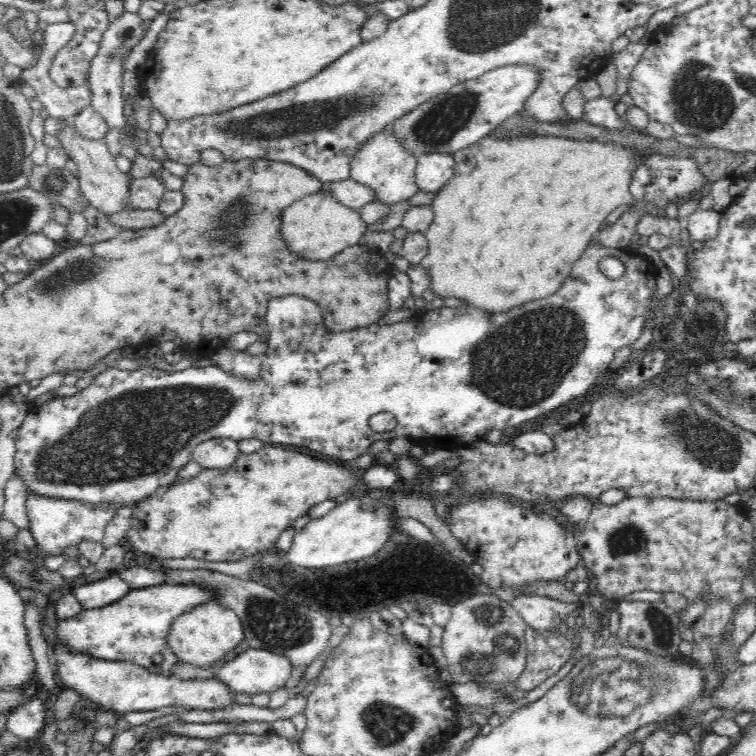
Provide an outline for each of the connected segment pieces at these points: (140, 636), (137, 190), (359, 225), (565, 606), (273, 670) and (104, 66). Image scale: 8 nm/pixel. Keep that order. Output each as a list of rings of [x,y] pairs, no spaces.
[[[164,583],[131,589],[126,596],[108,606],[83,609],[74,618],[56,619],[57,642],[64,647],[68,646],[72,653],[88,653],[94,658],[109,661],[132,661],[154,674],[172,676],[172,666],[181,663],[168,647],[168,632],[172,622],[198,604],[210,601],[214,601],[214,591],[192,583]]]
[[[132,178],[129,182],[129,205],[136,210],[157,209],[165,192],[166,188],[159,178]]]
[[[318,191],[287,206],[283,210],[280,228],[280,238],[297,258],[309,262],[326,262],[346,248],[359,244],[367,232],[367,223],[359,211],[340,203],[330,193]]]
[[[520,595],[510,603],[527,622],[527,626],[534,630],[556,629],[556,626],[566,621],[568,614],[578,607],[577,603],[565,603],[539,595]]]
[[[252,647],[238,654],[236,658],[230,661],[221,659],[216,663],[216,666],[216,676],[214,678],[226,683],[232,691],[249,695],[263,692],[273,693],[279,688],[284,688],[286,680],[290,678],[290,672],[292,672],[292,663],[284,655]]]
[[[124,11],[123,14],[109,22],[108,30],[104,32],[102,43],[98,54],[90,62],[88,70],[88,83],[92,91],[90,105],[98,114],[101,114],[107,122],[108,128],[124,129],[126,126],[126,116],[124,115],[124,97],[122,97],[122,74],[124,70],[123,62],[126,55],[140,40],[146,36],[148,27],[145,26],[138,13]]]

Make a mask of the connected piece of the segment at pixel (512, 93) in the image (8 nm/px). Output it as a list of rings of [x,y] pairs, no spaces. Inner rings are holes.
[[[516,64],[501,66],[481,74],[474,80],[467,80],[453,86],[447,93],[435,96],[432,100],[424,102],[424,104],[402,116],[402,118],[398,118],[390,124],[390,127],[392,127],[392,133],[398,139],[402,139],[404,147],[418,157],[421,154],[433,152],[452,155],[456,151],[468,148],[482,138],[488,137],[492,130],[500,126],[501,122],[522,110],[528,98],[538,88],[538,84],[540,84],[540,69],[538,67]]]

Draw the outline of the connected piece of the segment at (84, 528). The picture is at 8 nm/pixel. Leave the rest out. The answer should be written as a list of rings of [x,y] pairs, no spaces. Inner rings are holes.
[[[29,492],[26,496],[26,510],[28,514],[29,531],[36,543],[37,554],[31,557],[40,563],[48,556],[58,556],[64,554],[68,546],[78,546],[82,540],[93,540],[102,542],[104,532],[108,524],[116,514],[127,514],[139,502],[118,508],[111,508],[109,504],[87,504],[79,500],[64,500],[63,498],[48,498],[47,496],[36,496]]]

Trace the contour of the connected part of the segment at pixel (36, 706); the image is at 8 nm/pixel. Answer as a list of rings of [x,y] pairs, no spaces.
[[[37,697],[28,698],[8,714],[7,730],[24,744],[34,744],[40,739],[46,724],[44,701]]]

